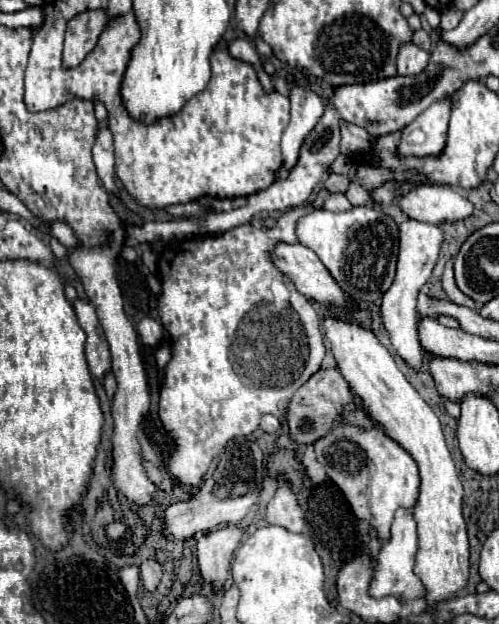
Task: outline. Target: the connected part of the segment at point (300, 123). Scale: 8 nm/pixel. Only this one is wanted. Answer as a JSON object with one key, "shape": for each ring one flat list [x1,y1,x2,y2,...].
{"shape":[[293,85,291,93,291,121,283,133,283,141,281,141,281,149,283,149,283,167,289,173,297,161,299,161,299,149,307,137,307,133,311,133,311,129,315,127,315,123,319,121,319,117,323,115,325,107,321,97,311,91,309,87,301,87,301,85]]}

